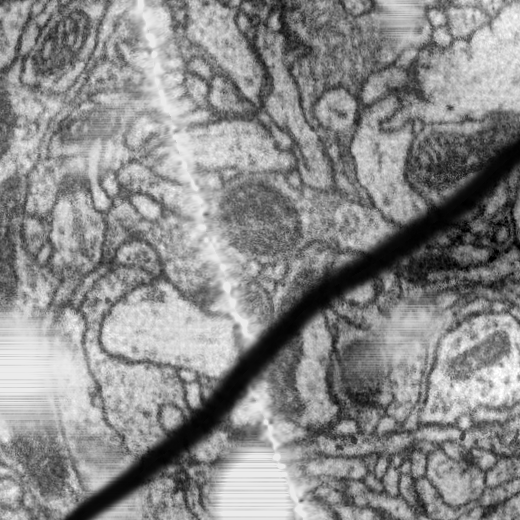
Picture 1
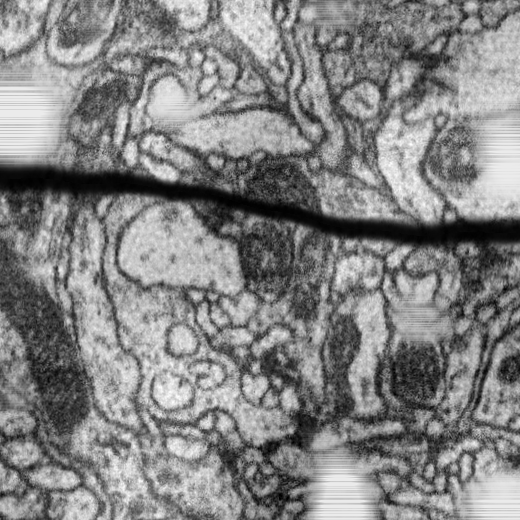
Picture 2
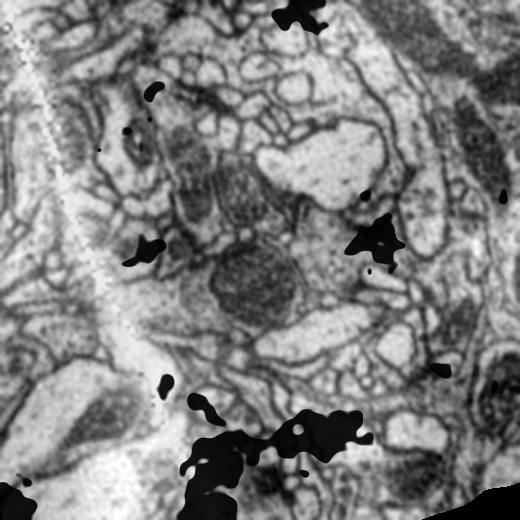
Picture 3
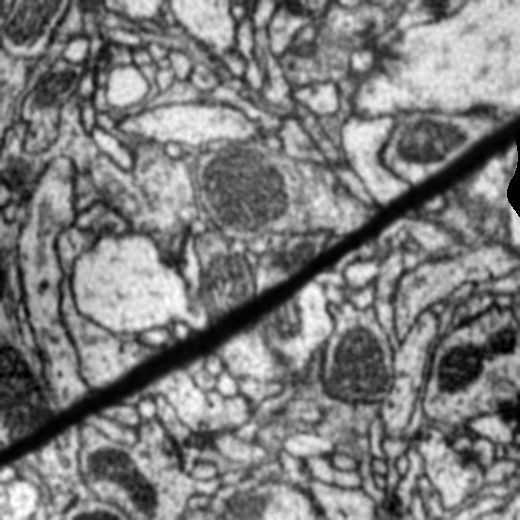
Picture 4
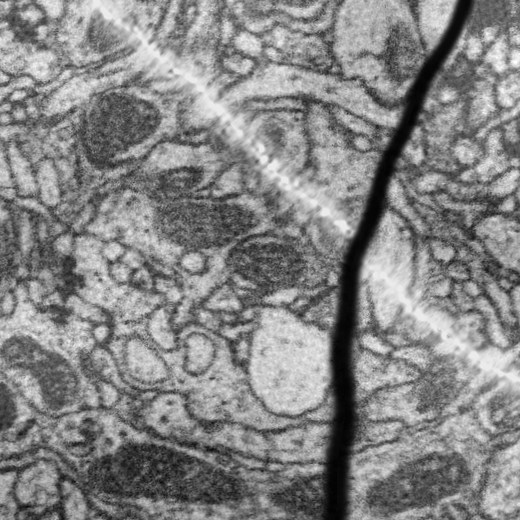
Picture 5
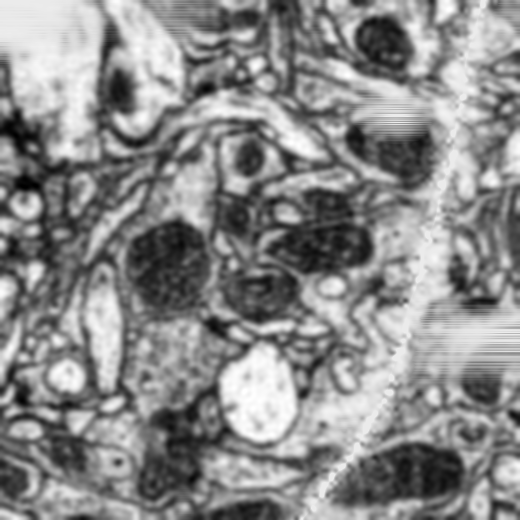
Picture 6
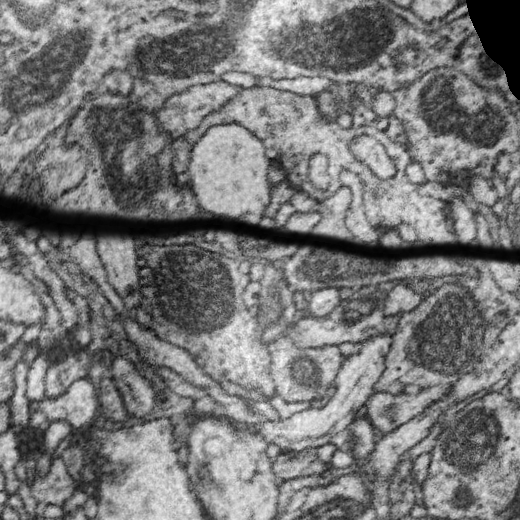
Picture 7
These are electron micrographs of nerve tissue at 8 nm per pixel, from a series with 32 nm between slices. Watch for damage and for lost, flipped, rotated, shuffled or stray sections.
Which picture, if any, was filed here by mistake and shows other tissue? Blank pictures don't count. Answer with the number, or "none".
none

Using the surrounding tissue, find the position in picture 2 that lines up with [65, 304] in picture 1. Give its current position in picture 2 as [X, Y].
[87, 216]

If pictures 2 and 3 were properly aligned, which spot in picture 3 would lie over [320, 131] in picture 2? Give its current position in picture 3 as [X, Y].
[240, 363]

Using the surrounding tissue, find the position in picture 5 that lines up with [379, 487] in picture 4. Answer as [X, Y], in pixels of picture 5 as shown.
[1, 120]

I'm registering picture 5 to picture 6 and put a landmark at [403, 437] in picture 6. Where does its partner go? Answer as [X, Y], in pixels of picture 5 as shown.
[145, 436]

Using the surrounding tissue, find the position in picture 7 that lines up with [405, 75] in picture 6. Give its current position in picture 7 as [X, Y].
[479, 401]

